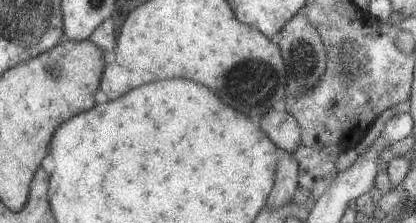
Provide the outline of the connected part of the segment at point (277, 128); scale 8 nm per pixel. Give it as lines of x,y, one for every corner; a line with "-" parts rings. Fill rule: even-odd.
269,109
261,120
261,130
285,153
293,153
299,146
300,126
294,116
287,111
275,111

